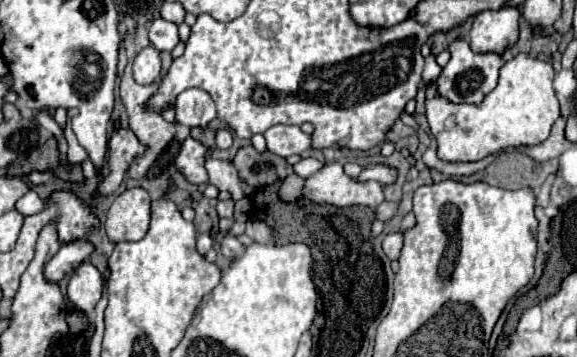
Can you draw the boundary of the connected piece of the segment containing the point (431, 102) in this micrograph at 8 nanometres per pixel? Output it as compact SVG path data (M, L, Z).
M518 54L500 68L498 86L480 106L454 104L438 94L436 82L426 82L426 118L432 136L438 142L440 160L478 162L506 148L542 144L548 138L554 120L560 116L552 80L554 70L550 62L530 58L528 54Z

